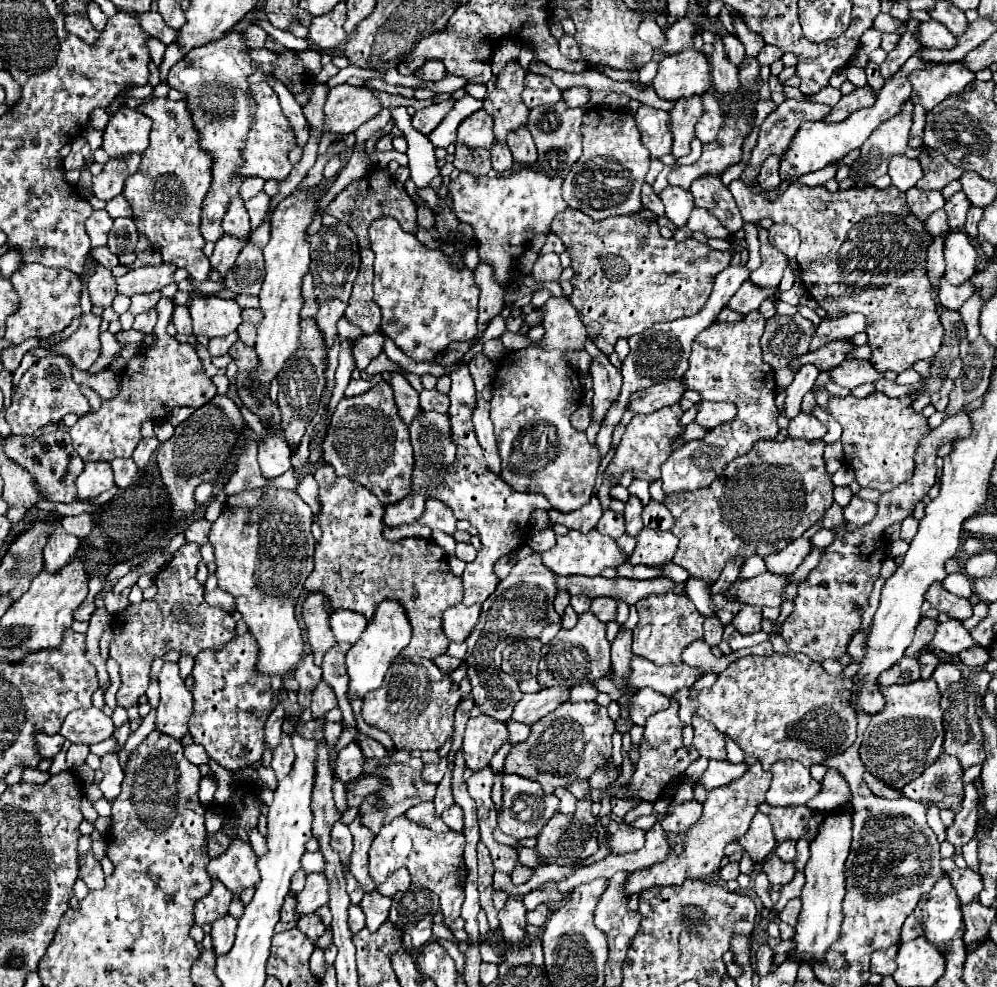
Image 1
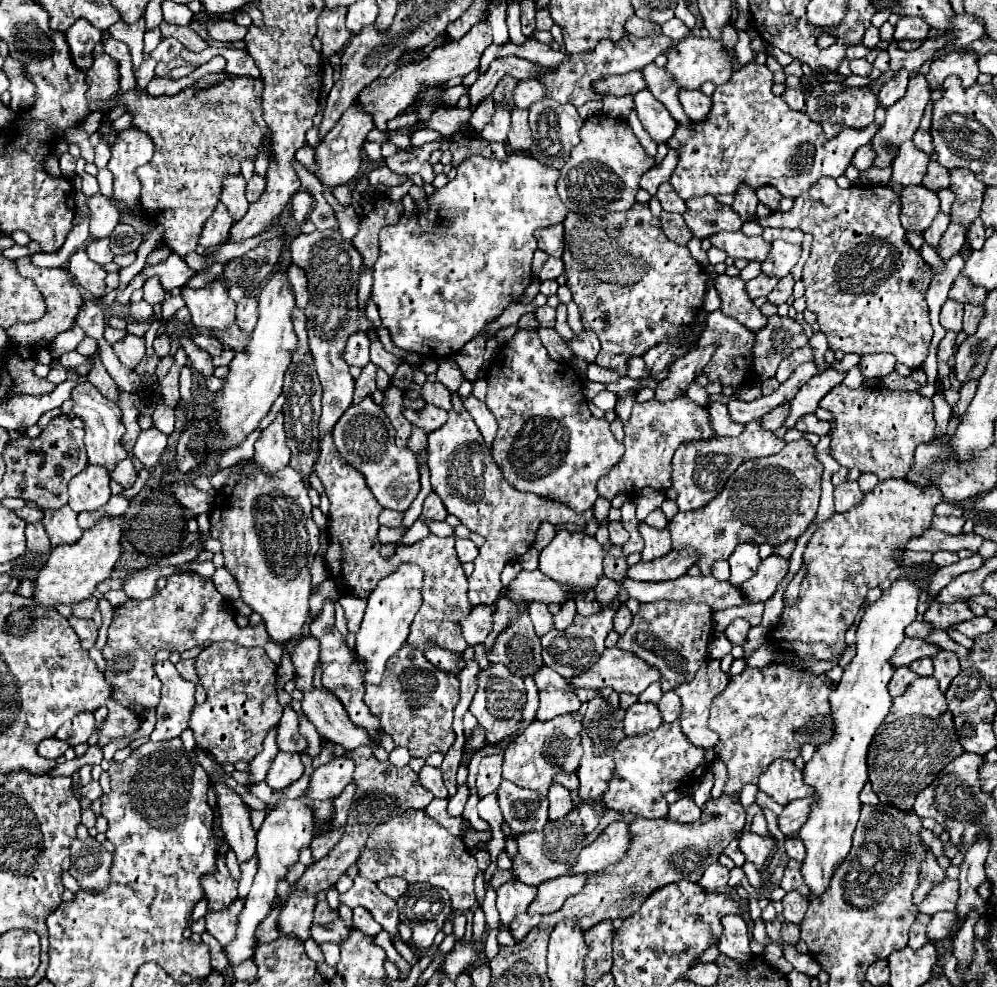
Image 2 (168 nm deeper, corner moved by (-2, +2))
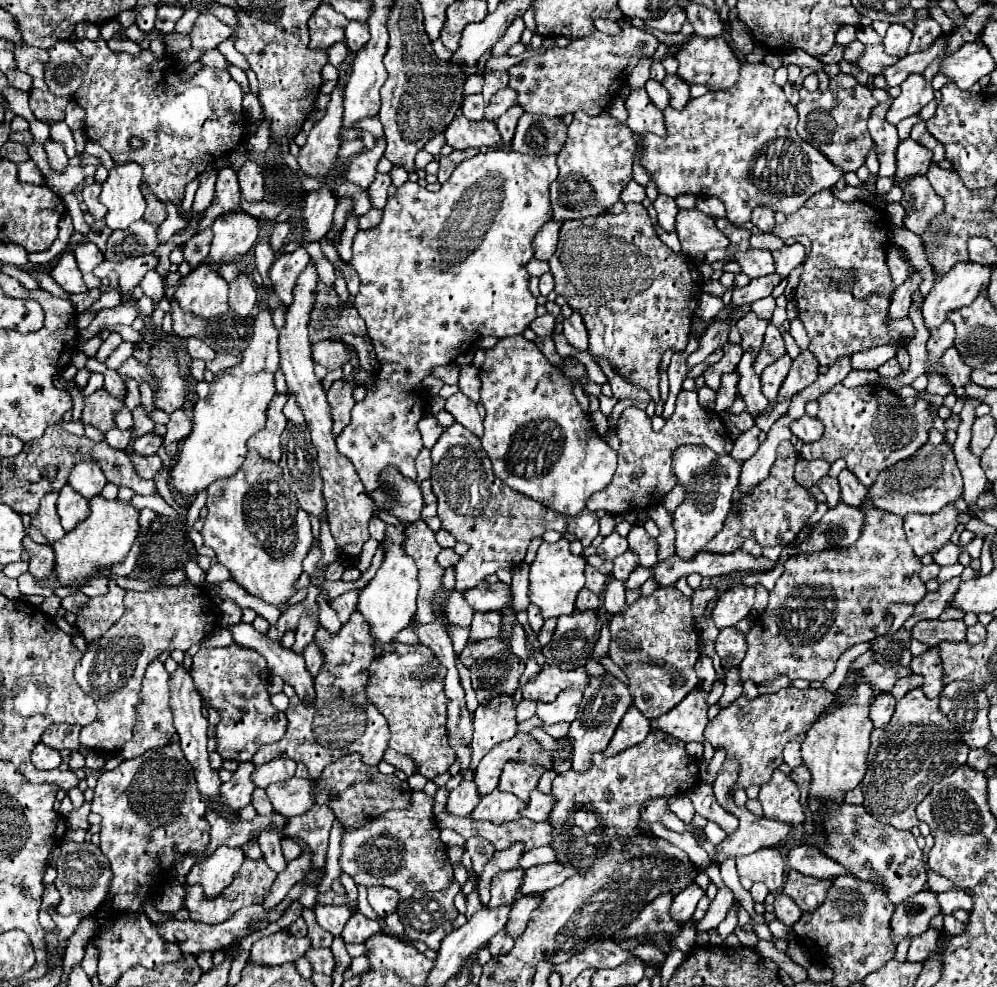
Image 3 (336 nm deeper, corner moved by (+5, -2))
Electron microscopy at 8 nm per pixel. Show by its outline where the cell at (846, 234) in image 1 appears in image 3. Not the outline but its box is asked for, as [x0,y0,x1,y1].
[772,190,916,366]

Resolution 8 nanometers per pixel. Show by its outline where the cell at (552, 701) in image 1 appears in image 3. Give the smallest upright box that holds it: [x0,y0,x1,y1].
[536,690,582,724]

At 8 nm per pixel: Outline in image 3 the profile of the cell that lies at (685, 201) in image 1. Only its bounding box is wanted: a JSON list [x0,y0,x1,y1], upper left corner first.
[654,194,679,232]

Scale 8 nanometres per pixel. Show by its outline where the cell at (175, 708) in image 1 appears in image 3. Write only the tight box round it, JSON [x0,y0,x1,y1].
[122,660,176,758]

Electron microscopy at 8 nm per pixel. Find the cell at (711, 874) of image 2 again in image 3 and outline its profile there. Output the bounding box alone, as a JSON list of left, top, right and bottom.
[670,882,706,922]

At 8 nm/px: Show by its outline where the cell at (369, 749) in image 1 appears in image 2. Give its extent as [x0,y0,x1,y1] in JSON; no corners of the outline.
[301,688,389,760]

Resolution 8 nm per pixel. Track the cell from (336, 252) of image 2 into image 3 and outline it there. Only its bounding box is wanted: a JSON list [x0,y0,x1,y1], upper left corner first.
[310,280,366,344]

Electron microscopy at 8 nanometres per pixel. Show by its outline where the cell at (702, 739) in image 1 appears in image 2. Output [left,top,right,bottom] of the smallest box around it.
[677,660,727,748]

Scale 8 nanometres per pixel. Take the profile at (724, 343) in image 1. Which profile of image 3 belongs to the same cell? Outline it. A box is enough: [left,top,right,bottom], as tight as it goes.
[672,446,742,560]

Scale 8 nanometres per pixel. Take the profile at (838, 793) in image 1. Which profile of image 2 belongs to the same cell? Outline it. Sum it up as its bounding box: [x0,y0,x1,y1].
[777,796,813,836]

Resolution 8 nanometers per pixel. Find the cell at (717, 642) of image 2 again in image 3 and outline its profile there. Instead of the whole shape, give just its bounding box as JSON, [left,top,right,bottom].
[696,654,716,690]

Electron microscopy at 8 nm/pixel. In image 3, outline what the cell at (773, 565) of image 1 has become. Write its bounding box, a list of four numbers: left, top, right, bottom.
[712,586,756,630]

